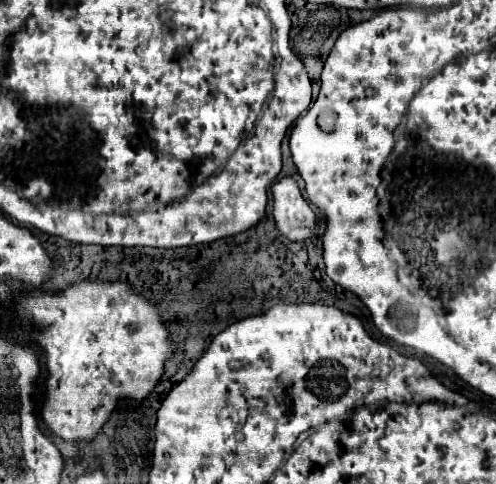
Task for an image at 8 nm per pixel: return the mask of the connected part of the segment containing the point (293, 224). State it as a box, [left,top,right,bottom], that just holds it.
[272,177,316,241]

